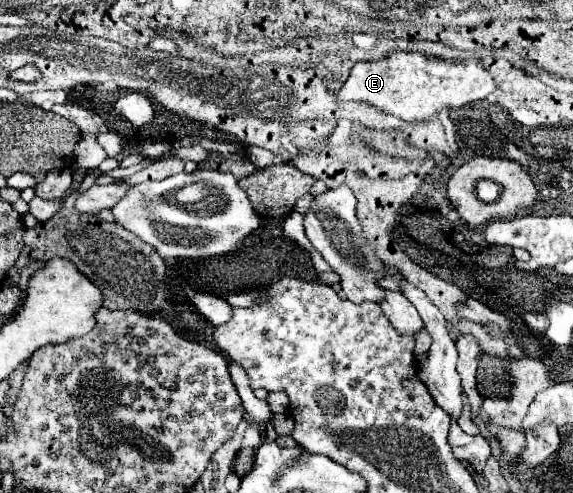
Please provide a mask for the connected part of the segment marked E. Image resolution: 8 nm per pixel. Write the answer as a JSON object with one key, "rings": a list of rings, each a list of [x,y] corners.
{"rings":[[[391,52],[385,60],[357,62],[337,94],[337,102],[363,102],[403,122],[429,122],[443,108],[455,110],[487,98],[495,82],[479,60],[445,62],[417,52]]]}

